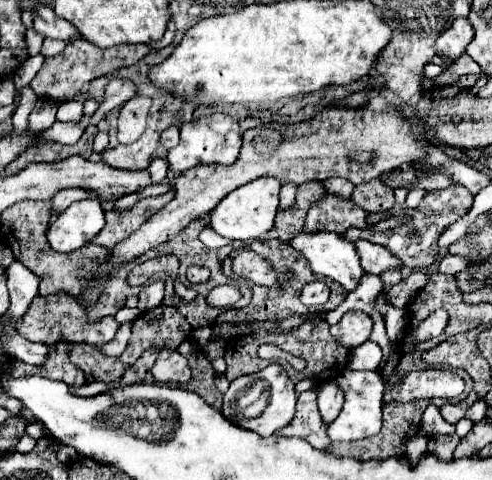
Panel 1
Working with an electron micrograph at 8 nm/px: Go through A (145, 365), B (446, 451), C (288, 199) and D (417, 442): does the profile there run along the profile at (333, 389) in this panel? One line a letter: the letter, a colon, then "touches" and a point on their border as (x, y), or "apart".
A: apart
B: apart
C: apart
D: apart

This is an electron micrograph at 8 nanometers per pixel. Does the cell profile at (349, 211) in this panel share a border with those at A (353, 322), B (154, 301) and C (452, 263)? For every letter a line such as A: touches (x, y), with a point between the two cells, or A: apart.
A: apart
B: apart
C: apart

